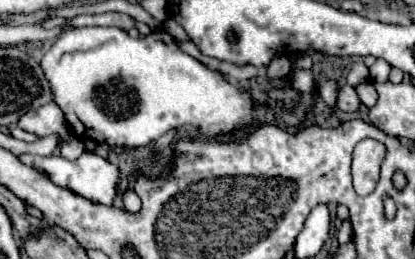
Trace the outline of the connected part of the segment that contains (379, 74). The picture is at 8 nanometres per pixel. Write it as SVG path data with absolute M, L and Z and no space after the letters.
M379 58L379 60L369 68L371 80L373 80L373 82L387 82L387 80L389 80L389 70L391 70L391 66L389 66L385 60Z

